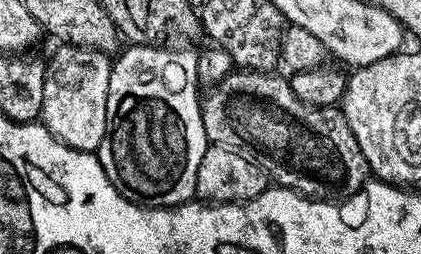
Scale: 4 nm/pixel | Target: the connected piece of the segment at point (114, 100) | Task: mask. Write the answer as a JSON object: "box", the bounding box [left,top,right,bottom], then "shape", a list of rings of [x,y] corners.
{"box":[95,42,210,208],"shape":[[[137,42],[125,53],[112,61],[109,69],[109,89],[107,90],[107,130],[103,134],[103,142],[98,146],[95,153],[98,162],[103,166],[107,178],[127,198],[132,204],[141,204],[145,208],[176,208],[179,204],[188,204],[197,195],[197,175],[199,174],[199,162],[203,162],[203,154],[210,148],[210,142],[207,134],[203,130],[203,118],[201,117],[202,97],[197,96],[199,85],[197,82],[197,52],[194,49],[185,48],[182,52],[172,52],[169,48],[153,48],[152,43]]]}

